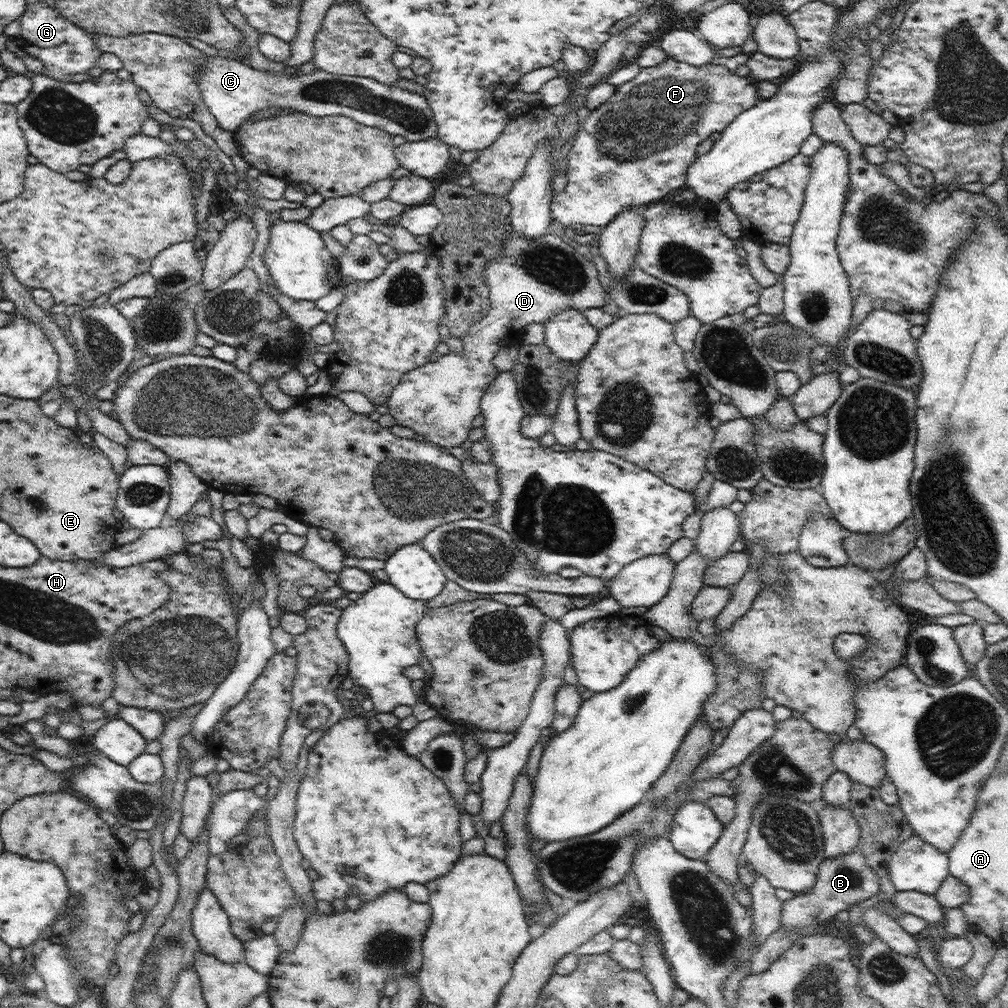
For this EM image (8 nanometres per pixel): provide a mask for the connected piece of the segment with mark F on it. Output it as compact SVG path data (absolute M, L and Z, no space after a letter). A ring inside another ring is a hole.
M668 56L658 66L640 68L636 78L618 86L608 101L590 112L582 131L577 132L568 154L568 184L550 202L552 223L604 227L630 207L645 207L648 202L683 189L698 146L712 134L721 134L734 118L759 101L756 80L750 75L730 73L725 65L692 66Z

